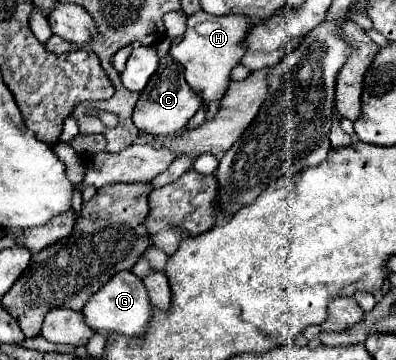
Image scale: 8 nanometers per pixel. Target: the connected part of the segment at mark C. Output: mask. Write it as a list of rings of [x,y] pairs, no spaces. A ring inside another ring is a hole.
[[[166,56],[160,60],[160,66],[148,80],[144,92],[140,92],[140,100],[136,102],[132,122],[140,132],[154,136],[174,136],[188,124],[188,120],[198,112],[198,108],[200,96],[196,96],[188,88],[184,80],[184,68],[180,68],[180,64],[176,64],[170,56]]]

